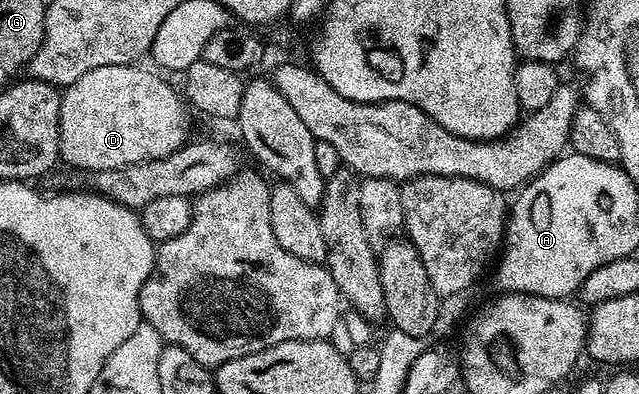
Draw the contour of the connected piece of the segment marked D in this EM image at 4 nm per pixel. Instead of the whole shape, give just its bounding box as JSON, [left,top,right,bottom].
[59,64,190,172]

